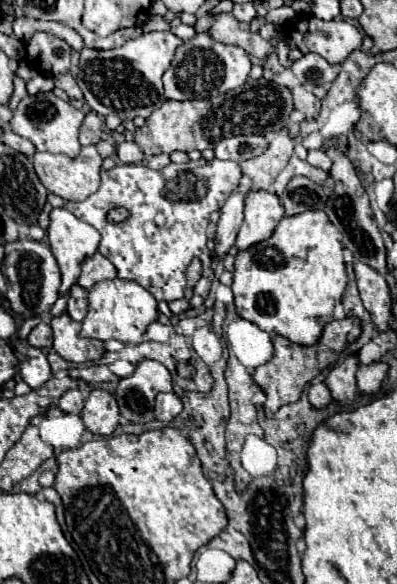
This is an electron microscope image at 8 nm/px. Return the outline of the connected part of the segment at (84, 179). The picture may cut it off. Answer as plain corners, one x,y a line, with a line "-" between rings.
83,146
75,160
71,160
63,154
51,154
51,152
35,152
35,156
33,156
35,172
37,172
41,184
49,192
61,196
63,200
85,200
87,196
97,192
99,190
101,162
103,162
103,158
95,150
95,146

